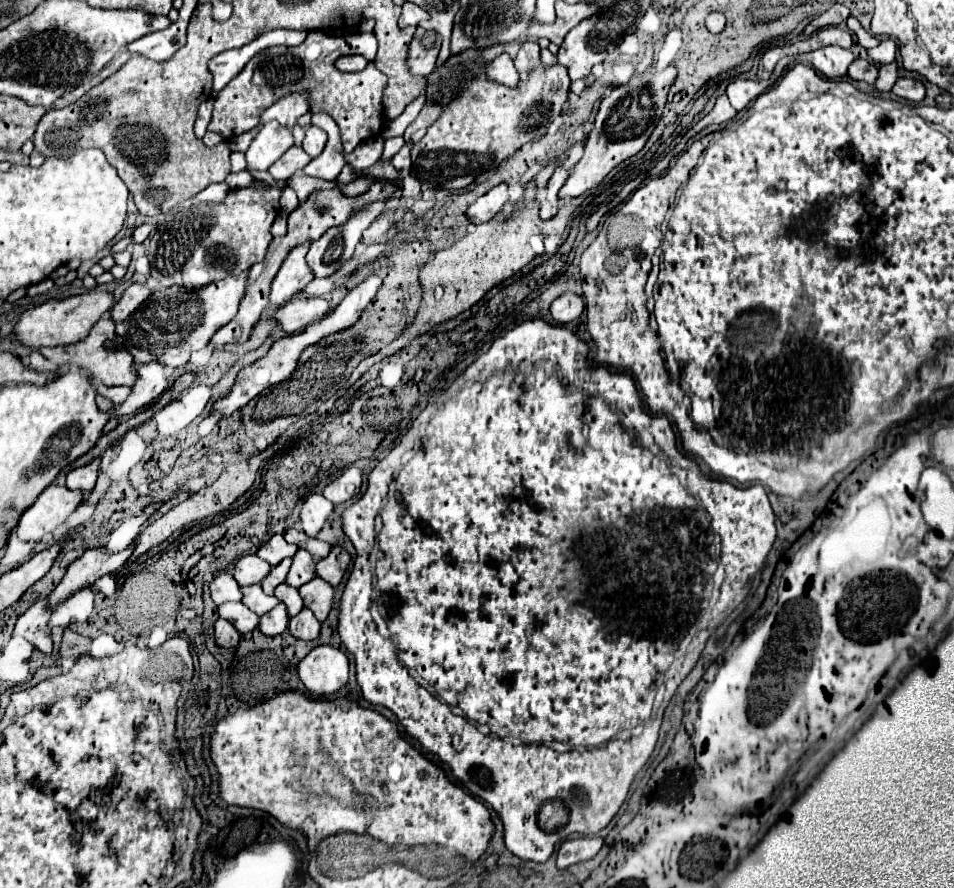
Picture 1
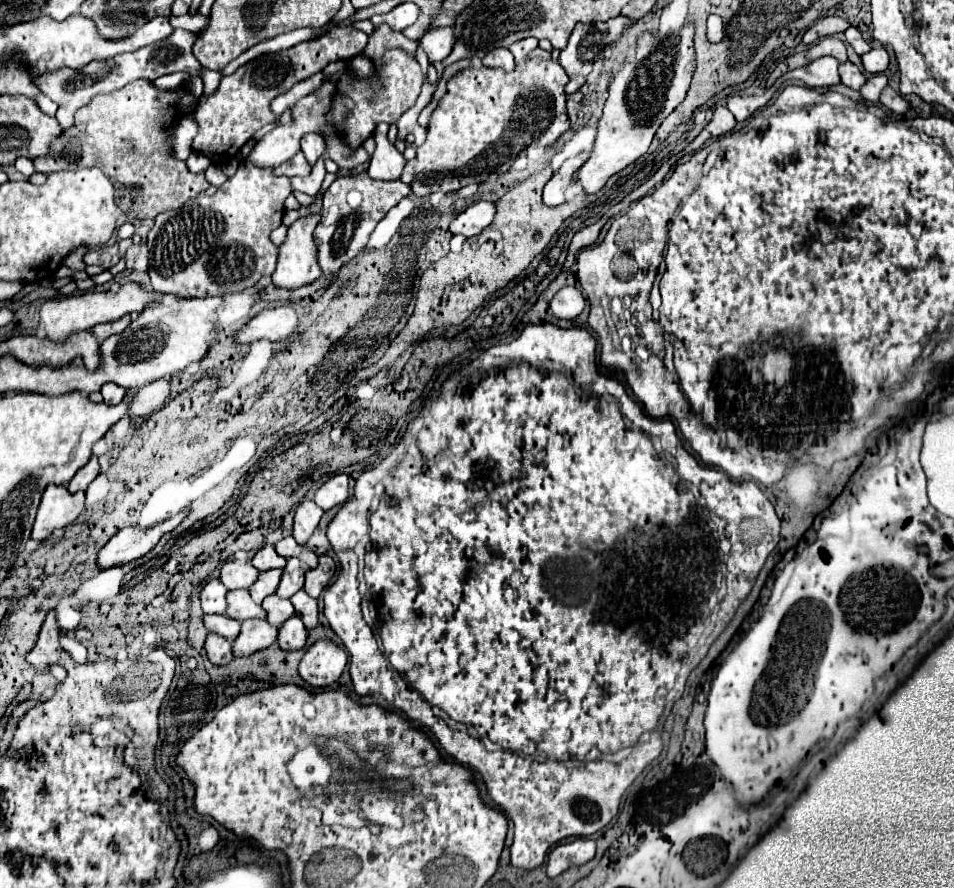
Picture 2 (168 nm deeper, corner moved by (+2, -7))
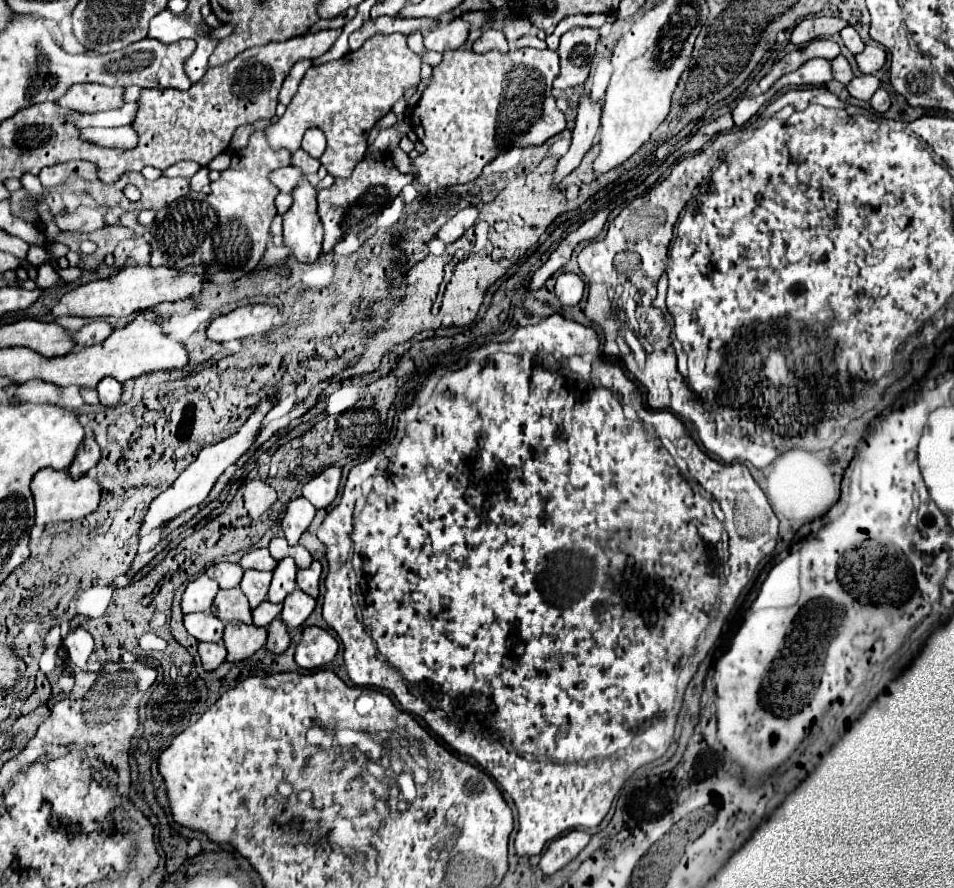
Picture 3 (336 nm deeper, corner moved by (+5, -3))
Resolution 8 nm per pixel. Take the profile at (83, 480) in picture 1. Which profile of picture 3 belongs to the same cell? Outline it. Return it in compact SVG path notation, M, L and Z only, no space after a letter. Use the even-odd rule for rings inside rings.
M88 435L84 439L84 445L80 445L80 453L76 453L76 461L70 465L68 473L72 475L72 479L78 479L78 477L86 475L92 467L96 467L98 461L100 461L98 443L94 441L92 435Z

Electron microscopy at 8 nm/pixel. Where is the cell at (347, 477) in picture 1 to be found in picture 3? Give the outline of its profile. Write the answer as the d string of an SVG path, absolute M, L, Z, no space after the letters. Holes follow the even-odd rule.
M332 465L332 467L326 467L320 475L316 475L314 479L310 479L304 489L302 489L302 495L316 507L316 509L324 509L328 507L334 499L336 499L336 493L338 493L338 485L340 485L340 467Z

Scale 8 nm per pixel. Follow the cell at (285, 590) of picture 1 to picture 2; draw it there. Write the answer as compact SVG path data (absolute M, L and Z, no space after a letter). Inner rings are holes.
M269 595L263 605L261 605L265 611L267 611L267 621L275 627L281 627L289 617L295 615L295 609L291 607L291 601L287 599L279 599L277 595Z

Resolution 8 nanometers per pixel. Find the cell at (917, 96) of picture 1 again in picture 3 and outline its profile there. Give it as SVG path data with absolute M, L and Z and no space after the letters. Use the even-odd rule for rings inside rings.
M880 87L880 89L874 93L874 97L870 99L870 105L872 105L878 113L886 113L886 111L890 109L890 95L888 95L888 91L886 91L884 87Z

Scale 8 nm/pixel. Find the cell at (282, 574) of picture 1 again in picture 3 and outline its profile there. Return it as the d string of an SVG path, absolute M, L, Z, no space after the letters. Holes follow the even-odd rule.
M248 569L244 573L242 583L240 583L240 589L246 593L252 609L256 609L266 599L266 593L268 593L268 587L270 587L270 579L272 579L272 573L270 571Z

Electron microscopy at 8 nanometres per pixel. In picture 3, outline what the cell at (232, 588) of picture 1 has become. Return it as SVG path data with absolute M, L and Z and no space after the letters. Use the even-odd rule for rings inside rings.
M206 573L200 575L198 579L190 581L186 591L184 591L184 597L182 597L182 611L184 613L210 611L218 589L220 587L216 585L216 581L212 581Z

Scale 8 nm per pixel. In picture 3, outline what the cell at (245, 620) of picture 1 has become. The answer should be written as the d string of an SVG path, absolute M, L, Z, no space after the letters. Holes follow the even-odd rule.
M210 611L184 615L184 627L198 641L220 643L222 635L224 635L224 623L214 613L210 613Z

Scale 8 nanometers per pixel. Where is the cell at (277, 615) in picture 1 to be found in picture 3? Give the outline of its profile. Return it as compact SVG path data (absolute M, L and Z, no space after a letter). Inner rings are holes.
M240 621L226 623L224 629L224 645L228 649L226 661L244 661L252 657L264 643L268 631L258 625L246 625Z

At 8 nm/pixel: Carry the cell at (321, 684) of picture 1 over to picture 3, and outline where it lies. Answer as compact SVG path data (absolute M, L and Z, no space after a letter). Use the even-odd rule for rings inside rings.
M306 627L296 647L296 663L302 669L320 669L338 653L338 641L322 627Z

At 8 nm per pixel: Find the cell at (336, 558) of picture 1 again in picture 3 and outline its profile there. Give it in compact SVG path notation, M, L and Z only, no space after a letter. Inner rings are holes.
M312 561L312 565L308 569L300 569L298 571L298 587L308 593L310 597L318 597L318 585L320 585L320 573L322 573L322 565L320 561Z

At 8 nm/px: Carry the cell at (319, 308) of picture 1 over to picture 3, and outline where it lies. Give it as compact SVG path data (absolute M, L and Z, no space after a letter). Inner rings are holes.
M244 305L228 315L216 317L208 327L208 337L222 343L230 339L244 339L254 333L268 333L276 315L276 305Z

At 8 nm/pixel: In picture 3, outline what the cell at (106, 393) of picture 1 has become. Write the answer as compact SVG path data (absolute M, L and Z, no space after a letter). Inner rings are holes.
M104 377L96 389L98 389L102 405L106 405L106 407L116 407L118 405L120 393L122 393L122 385L116 379Z

